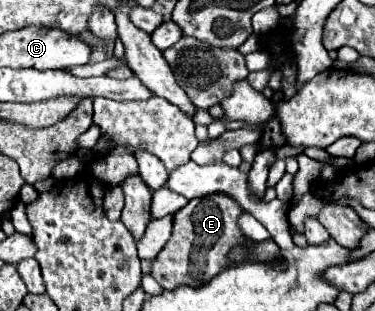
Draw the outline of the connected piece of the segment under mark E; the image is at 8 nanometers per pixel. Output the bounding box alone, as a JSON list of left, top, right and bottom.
[151,195,253,289]

